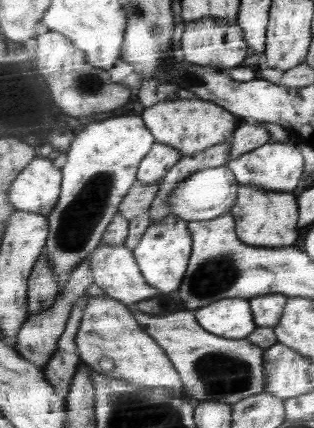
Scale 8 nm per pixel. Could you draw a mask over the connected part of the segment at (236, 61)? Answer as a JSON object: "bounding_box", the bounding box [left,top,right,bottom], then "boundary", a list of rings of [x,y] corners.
{"bounding_box":[184,18,252,72],"boundary":[[[203,18],[202,20],[186,23],[184,40],[184,52],[186,58],[190,62],[205,66],[216,67],[218,70],[229,72],[236,67],[242,66],[242,62],[248,58],[248,54],[252,48],[247,43],[247,35],[240,25],[233,25],[232,23],[225,23],[224,21]]]}

